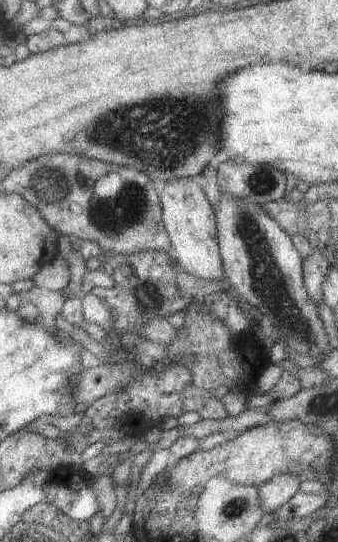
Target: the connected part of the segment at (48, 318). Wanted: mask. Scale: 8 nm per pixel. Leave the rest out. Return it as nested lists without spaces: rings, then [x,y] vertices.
[[[34,287],[28,291],[21,292],[19,295],[21,301],[33,304],[40,312],[40,319],[44,325],[48,325],[48,329],[57,327],[58,315],[61,315],[62,307],[65,307],[64,295],[59,291],[50,291]]]

